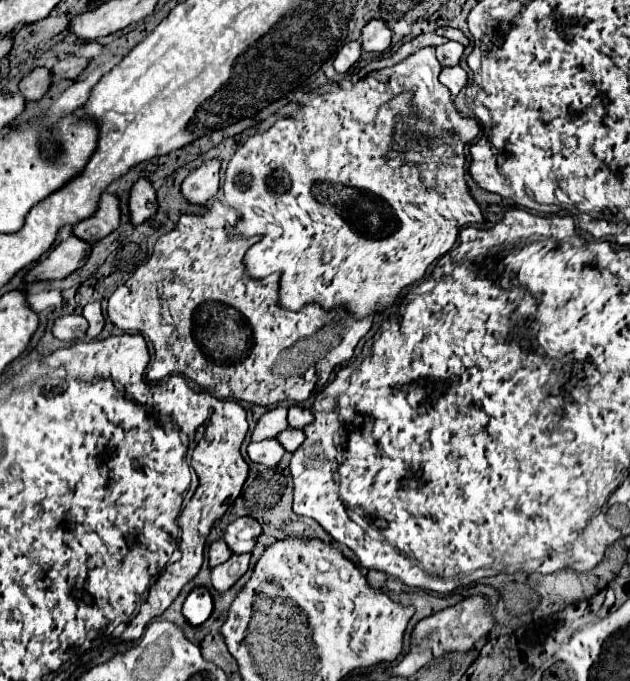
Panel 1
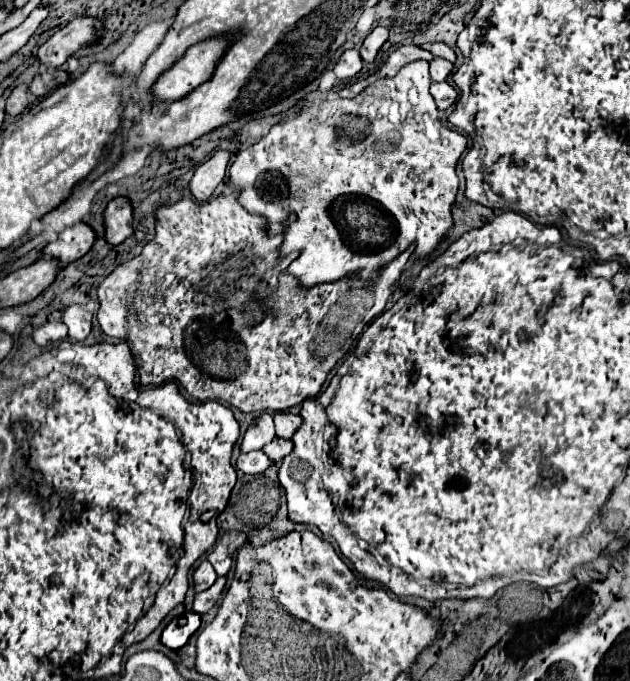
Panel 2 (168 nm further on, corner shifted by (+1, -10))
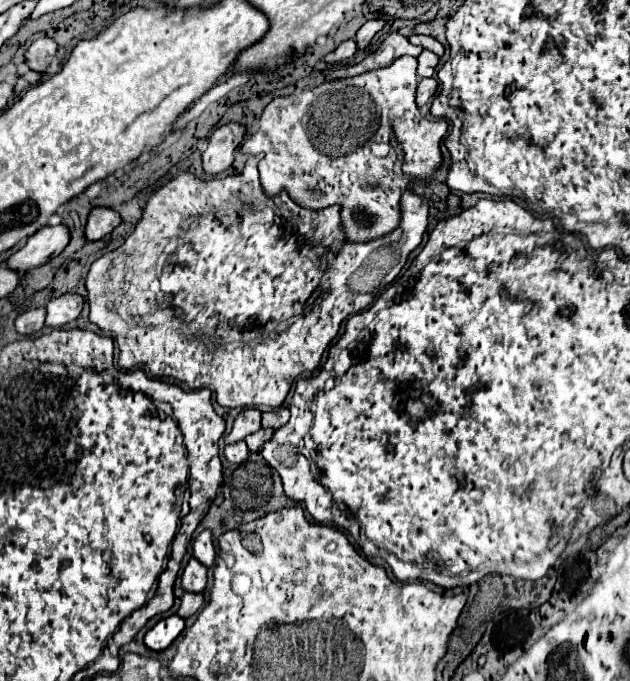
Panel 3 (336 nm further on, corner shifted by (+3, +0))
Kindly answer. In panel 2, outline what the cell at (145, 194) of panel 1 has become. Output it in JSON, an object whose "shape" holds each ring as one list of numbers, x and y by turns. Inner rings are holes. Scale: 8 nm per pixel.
{"shape":[[114,198,104,210,104,240,118,246,132,234,132,206,126,198]]}

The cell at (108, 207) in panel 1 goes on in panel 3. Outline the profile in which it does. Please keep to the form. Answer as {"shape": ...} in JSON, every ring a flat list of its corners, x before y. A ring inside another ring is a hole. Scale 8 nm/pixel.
{"shape":[[56,224,56,226,44,226,38,232,34,232,18,252,14,252,6,266,12,270,26,272,30,268,42,266,48,260,56,258,70,242,70,230,66,224]]}

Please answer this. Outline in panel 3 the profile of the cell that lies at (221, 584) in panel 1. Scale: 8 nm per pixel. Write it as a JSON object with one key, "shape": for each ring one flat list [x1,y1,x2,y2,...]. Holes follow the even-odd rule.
{"shape":[[186,592,182,596,182,604,178,608,178,616,188,618,188,616,196,614,202,606,204,606,204,596,200,592]]}

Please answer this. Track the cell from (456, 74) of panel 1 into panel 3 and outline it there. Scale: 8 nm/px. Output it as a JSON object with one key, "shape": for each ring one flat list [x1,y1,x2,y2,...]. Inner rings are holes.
{"shape":[[422,78,420,84,418,84,418,100,416,102,420,106,426,106,436,96,436,90,438,90,436,78]]}

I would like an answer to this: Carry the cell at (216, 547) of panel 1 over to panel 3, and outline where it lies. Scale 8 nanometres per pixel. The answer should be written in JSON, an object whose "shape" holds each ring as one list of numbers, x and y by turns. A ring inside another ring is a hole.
{"shape":[[192,558,182,572,182,588,186,592,202,592,206,588,206,580,208,580,208,568,200,564,196,558]]}

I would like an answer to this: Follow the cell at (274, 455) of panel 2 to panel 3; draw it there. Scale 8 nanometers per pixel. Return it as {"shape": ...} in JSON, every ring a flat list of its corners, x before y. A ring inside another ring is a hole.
{"shape":[[262,428,260,432,254,432,252,436,248,436,248,438,246,438,246,444,248,444,250,452,260,450,268,440,272,440,272,434,274,434,272,428]]}

